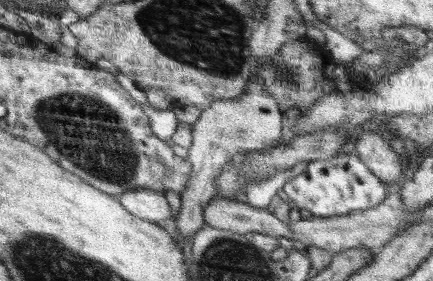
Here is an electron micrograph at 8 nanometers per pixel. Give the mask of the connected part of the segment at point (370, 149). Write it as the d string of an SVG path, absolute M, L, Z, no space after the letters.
M364 129L358 134L355 152L359 158L384 182L394 182L402 174L402 164L398 153L392 152L388 137Z

